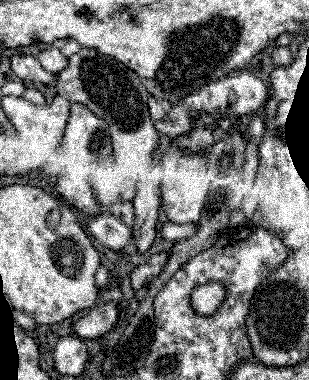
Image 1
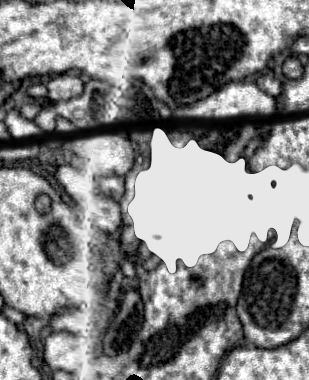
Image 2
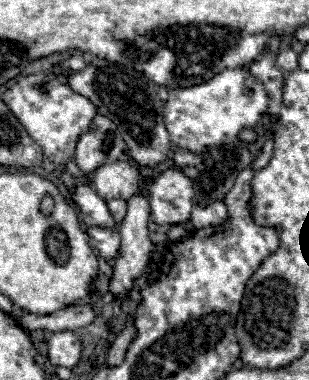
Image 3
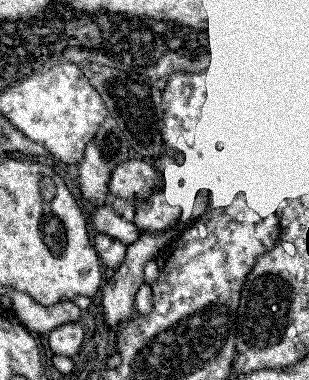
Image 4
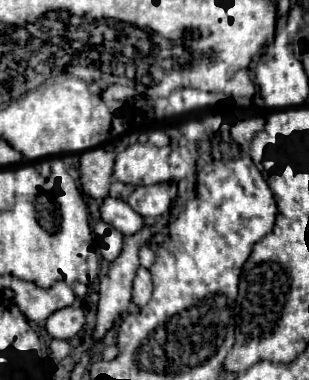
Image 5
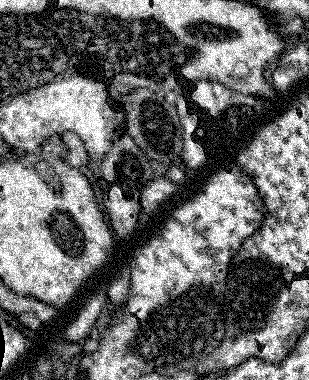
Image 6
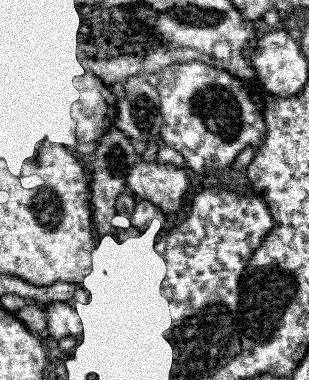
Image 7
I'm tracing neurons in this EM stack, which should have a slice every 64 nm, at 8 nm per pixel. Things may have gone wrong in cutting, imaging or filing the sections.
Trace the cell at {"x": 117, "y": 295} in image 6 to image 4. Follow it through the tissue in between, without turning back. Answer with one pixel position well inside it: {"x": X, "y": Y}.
{"x": 144, "y": 302}

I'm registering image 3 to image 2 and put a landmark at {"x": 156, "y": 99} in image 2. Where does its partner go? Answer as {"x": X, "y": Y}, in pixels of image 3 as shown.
{"x": 153, "y": 88}

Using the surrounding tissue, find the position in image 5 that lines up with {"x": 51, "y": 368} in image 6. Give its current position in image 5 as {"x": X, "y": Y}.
{"x": 68, "y": 376}

